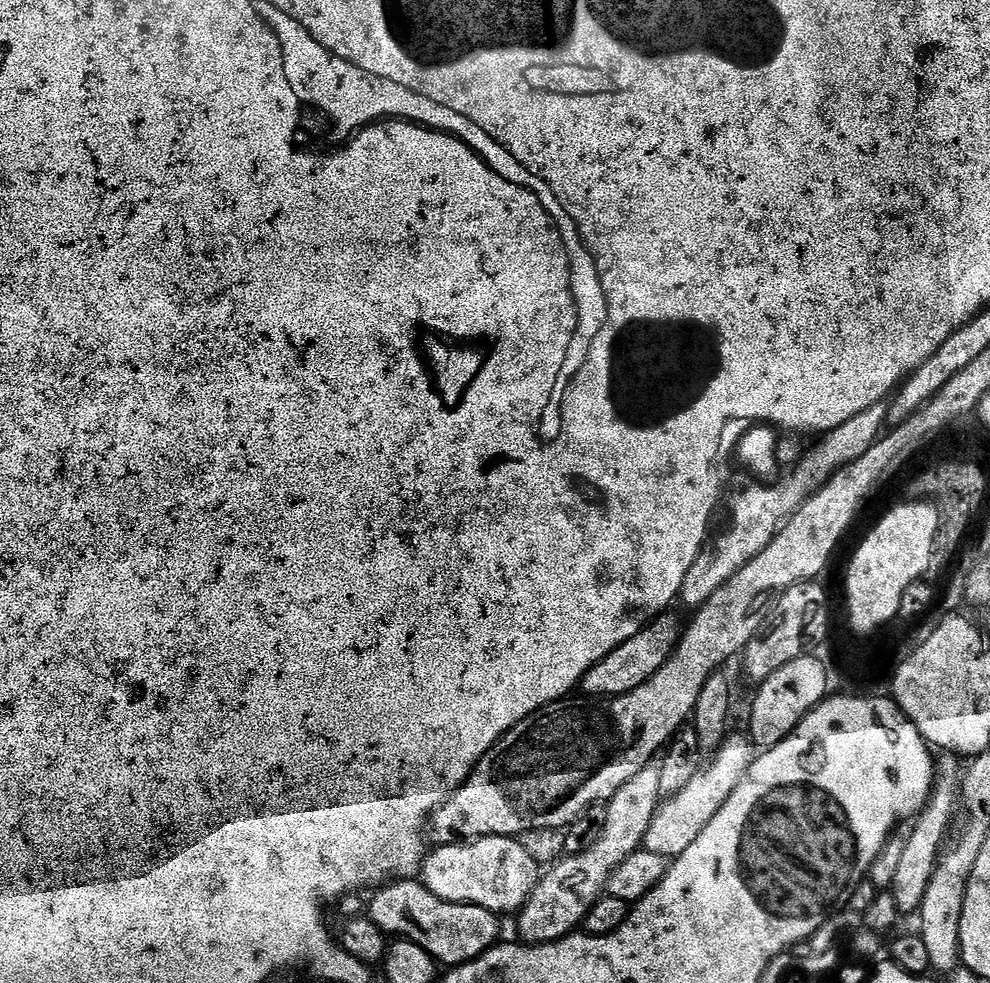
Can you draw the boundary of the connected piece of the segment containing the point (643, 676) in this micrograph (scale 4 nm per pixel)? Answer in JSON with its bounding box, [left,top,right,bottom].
[582,614,682,698]

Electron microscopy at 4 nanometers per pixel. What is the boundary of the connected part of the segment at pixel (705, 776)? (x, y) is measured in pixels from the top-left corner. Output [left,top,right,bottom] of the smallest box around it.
[642,735,754,858]

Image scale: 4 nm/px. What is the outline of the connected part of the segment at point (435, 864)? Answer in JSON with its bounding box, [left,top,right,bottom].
[422,836,541,914]

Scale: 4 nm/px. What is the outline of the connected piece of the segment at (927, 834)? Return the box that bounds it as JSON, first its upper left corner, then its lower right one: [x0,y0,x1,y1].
[890,754,962,918]

